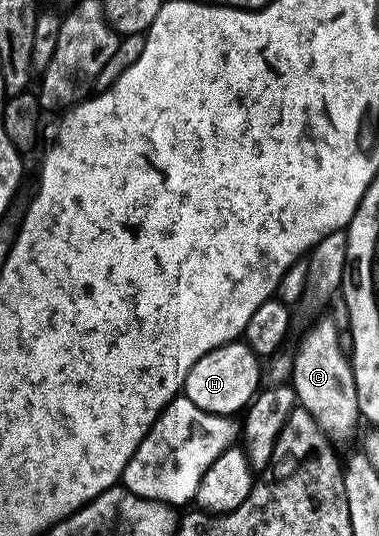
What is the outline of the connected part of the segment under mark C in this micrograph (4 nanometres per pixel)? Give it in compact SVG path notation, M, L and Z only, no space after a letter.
M322 317L302 337L298 345L298 354L292 357L292 388L297 404L312 419L316 419L316 427L324 433L330 443L346 441L354 433L354 428L360 422L358 411L358 392L354 383L354 371L350 368L349 358L344 352L344 341L338 338L338 325L330 317Z

